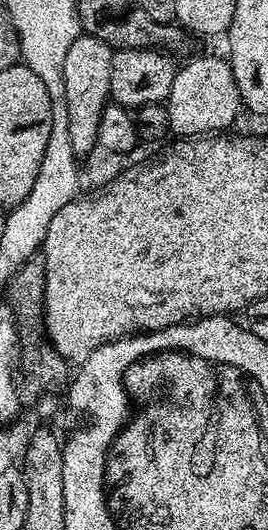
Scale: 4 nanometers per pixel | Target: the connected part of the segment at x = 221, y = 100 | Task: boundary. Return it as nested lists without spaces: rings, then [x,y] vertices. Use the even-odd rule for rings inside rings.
[[[199,56],[178,69],[165,105],[170,133],[179,138],[192,138],[230,129],[243,103],[228,61],[224,57]]]

